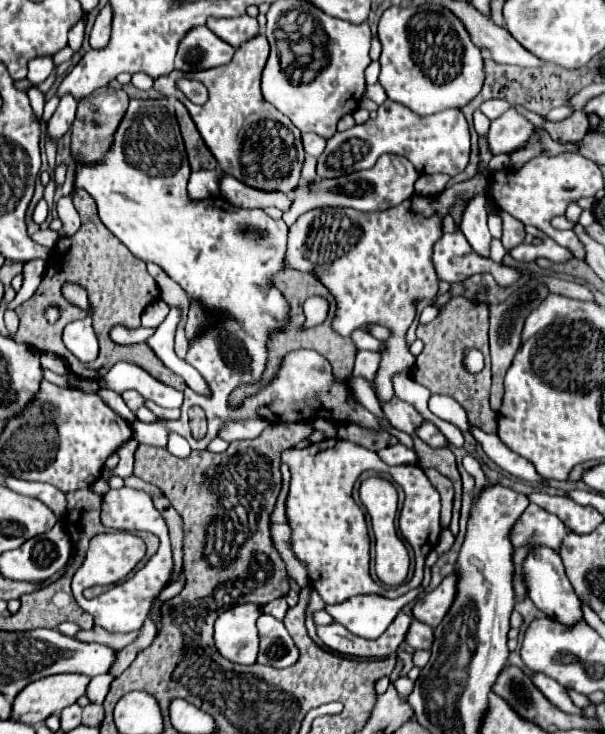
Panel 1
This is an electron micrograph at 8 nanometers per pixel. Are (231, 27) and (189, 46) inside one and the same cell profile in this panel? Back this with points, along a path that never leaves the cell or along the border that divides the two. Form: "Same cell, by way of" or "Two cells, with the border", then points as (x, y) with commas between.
Two cells, with the border (206, 25), (223, 42), (228, 42), (231, 46), (236, 47)

